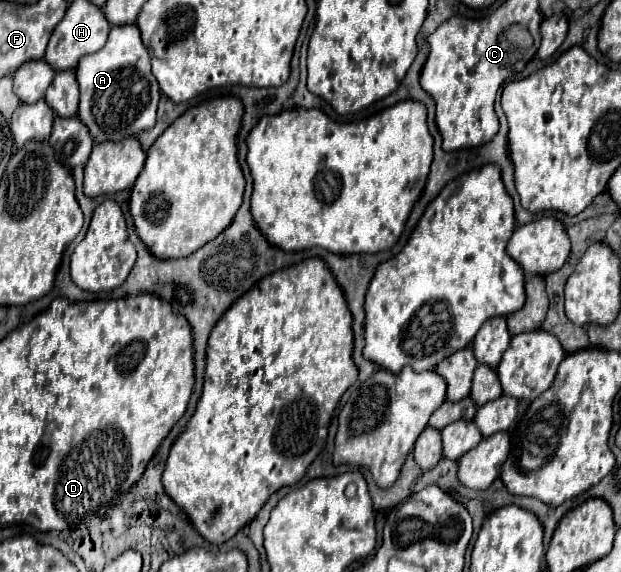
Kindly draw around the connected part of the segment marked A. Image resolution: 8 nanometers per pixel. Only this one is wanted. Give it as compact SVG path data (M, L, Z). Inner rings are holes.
M135 24L113 26L107 44L99 52L81 58L75 74L81 90L77 116L89 128L89 134L97 144L107 140L119 142L155 126L161 92L151 74L151 54L143 46Z

